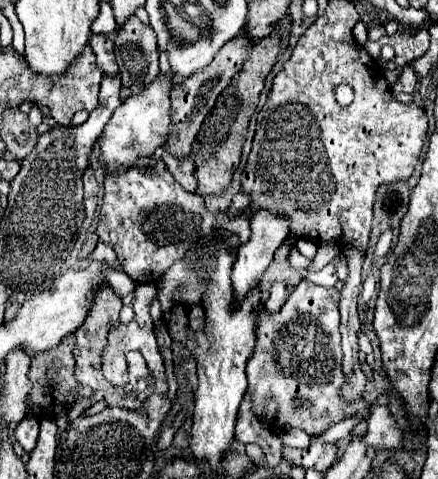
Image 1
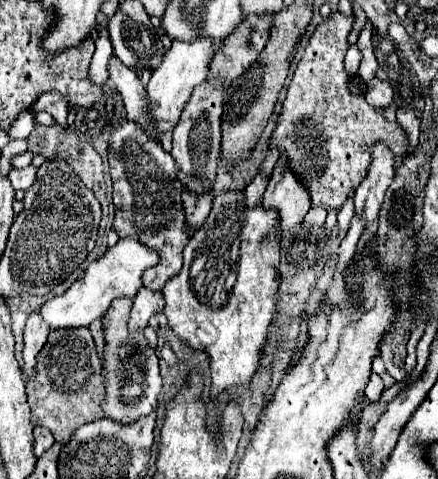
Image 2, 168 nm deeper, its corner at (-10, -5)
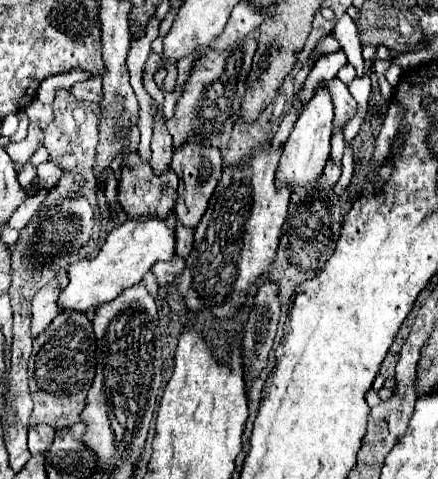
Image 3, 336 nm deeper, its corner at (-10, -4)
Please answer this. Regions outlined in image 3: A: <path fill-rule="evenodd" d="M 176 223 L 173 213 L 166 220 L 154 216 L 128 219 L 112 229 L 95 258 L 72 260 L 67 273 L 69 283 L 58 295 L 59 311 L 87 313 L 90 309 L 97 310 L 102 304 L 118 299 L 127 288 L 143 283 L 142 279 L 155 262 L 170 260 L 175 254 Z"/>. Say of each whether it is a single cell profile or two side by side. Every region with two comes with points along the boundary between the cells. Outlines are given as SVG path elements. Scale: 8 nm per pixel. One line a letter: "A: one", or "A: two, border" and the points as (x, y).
A: one

